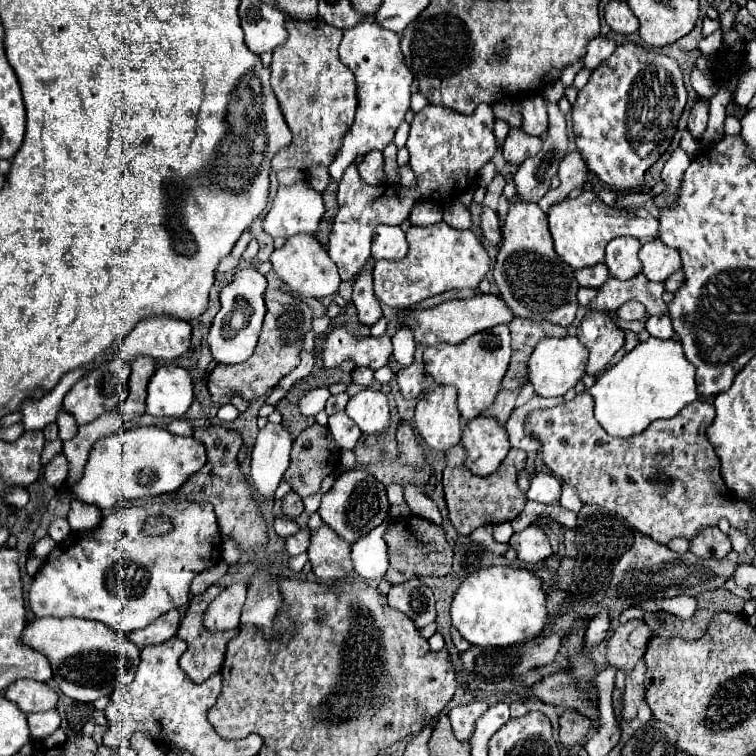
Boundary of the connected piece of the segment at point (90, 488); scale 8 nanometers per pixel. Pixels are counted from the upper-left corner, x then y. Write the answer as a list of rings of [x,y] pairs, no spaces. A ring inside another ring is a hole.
[[[157,426],[119,430],[93,444],[81,478],[69,490],[79,502],[105,510],[119,500],[141,500],[175,492],[187,476],[205,464],[205,458],[205,446],[195,438],[175,436]]]

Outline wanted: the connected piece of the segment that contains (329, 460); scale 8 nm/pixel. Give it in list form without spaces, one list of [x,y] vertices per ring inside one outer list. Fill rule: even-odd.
[[[315,422],[313,426],[305,428],[303,434],[293,442],[291,464],[289,464],[289,470],[283,474],[283,480],[289,482],[293,492],[297,492],[301,498],[305,498],[309,494],[315,494],[321,488],[323,478],[335,470],[337,460],[339,460],[339,446],[333,442],[329,428]]]

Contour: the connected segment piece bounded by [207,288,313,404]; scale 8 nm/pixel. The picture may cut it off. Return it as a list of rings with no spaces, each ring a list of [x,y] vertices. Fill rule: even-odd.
[[[283,288],[267,290],[265,306],[267,306],[267,314],[265,314],[263,330],[261,330],[253,356],[247,362],[237,364],[237,366],[217,364],[207,378],[207,390],[217,404],[221,404],[221,396],[227,396],[229,392],[239,392],[245,400],[259,398],[299,364],[305,332],[311,330],[313,310],[301,298],[289,294]]]

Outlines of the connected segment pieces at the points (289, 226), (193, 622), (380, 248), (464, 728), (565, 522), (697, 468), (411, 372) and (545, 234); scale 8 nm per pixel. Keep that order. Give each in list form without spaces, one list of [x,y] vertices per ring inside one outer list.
[[[307,182],[279,186],[273,206],[263,220],[263,228],[273,238],[291,238],[295,234],[315,234],[325,206],[321,194]]]
[[[215,584],[215,586],[209,586],[203,594],[193,596],[191,602],[189,602],[185,618],[181,620],[179,632],[177,632],[177,636],[187,642],[187,652],[181,656],[179,664],[189,674],[189,678],[193,682],[203,682],[211,674],[221,670],[221,664],[223,664],[223,658],[225,658],[225,646],[235,636],[235,632],[211,632],[211,630],[205,630],[205,624],[203,624],[203,616],[205,616],[205,610],[209,608],[209,602],[213,602],[213,598],[217,598],[217,594],[221,594],[223,590],[225,590],[225,586]]]
[[[377,226],[373,234],[371,256],[375,260],[401,260],[409,252],[409,244],[405,240],[405,232],[399,226]]]
[[[471,702],[467,704],[467,708],[451,708],[447,712],[449,720],[451,720],[451,726],[453,726],[453,732],[459,740],[469,740],[471,732],[473,732],[473,726],[475,726],[475,720],[489,708],[487,702]]]
[[[553,506],[553,512],[551,512],[551,518],[557,520],[561,526],[567,526],[567,528],[573,528],[575,526],[575,518],[577,514],[563,508],[563,506]]]
[[[577,394],[571,402],[555,406],[551,410],[533,412],[527,418],[527,430],[537,436],[543,444],[541,458],[551,468],[551,472],[563,482],[577,488],[583,504],[597,504],[621,518],[625,518],[639,532],[651,536],[661,544],[669,544],[673,538],[691,540],[701,528],[715,526],[717,520],[727,518],[731,526],[739,528],[751,518],[751,508],[747,502],[735,500],[735,496],[725,490],[725,482],[719,474],[719,458],[713,444],[707,438],[707,428],[715,418],[715,406],[707,400],[695,400],[677,418],[665,422],[653,422],[645,434],[637,438],[613,438],[609,436],[593,418],[593,398],[591,394]]]
[[[417,344],[417,352],[415,352],[413,364],[397,372],[397,382],[399,382],[401,394],[403,394],[405,398],[417,398],[417,396],[423,392],[423,382],[425,382],[423,352],[425,352],[425,346]]]
[[[517,200],[509,206],[509,214],[507,214],[505,226],[503,226],[503,244],[499,248],[493,274],[495,274],[495,282],[499,286],[501,298],[509,304],[509,308],[513,310],[515,316],[529,318],[529,320],[549,320],[553,324],[563,326],[565,330],[571,328],[571,324],[575,320],[575,312],[577,312],[575,294],[579,290],[579,284],[573,276],[573,270],[557,258],[557,254],[553,250],[553,240],[551,240],[551,234],[547,228],[547,214],[535,202]]]

